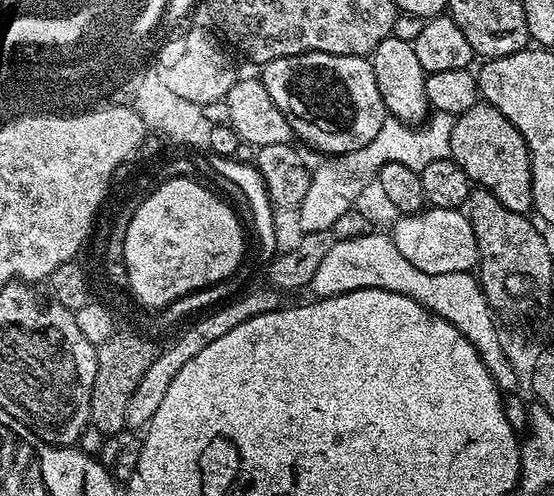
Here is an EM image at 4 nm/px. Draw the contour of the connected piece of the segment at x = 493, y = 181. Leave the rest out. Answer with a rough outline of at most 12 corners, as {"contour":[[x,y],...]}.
{"contour":[[481,100],[453,124],[450,154],[510,212],[533,209],[522,132]]}

